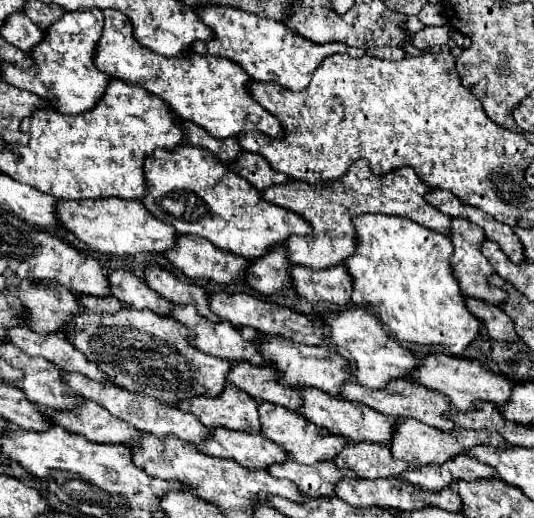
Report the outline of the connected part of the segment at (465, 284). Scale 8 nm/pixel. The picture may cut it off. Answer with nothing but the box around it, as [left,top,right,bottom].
[451,219,507,305]

